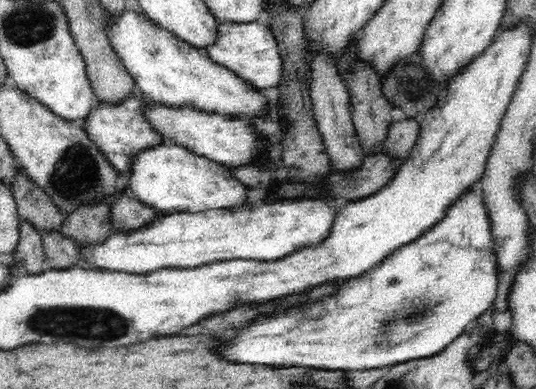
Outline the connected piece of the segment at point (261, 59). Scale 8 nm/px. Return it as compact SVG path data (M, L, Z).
M258 22L218 23L214 41L202 51L214 63L228 68L228 70L234 72L234 75L240 76L257 90L276 87L284 80L283 59L270 25Z

